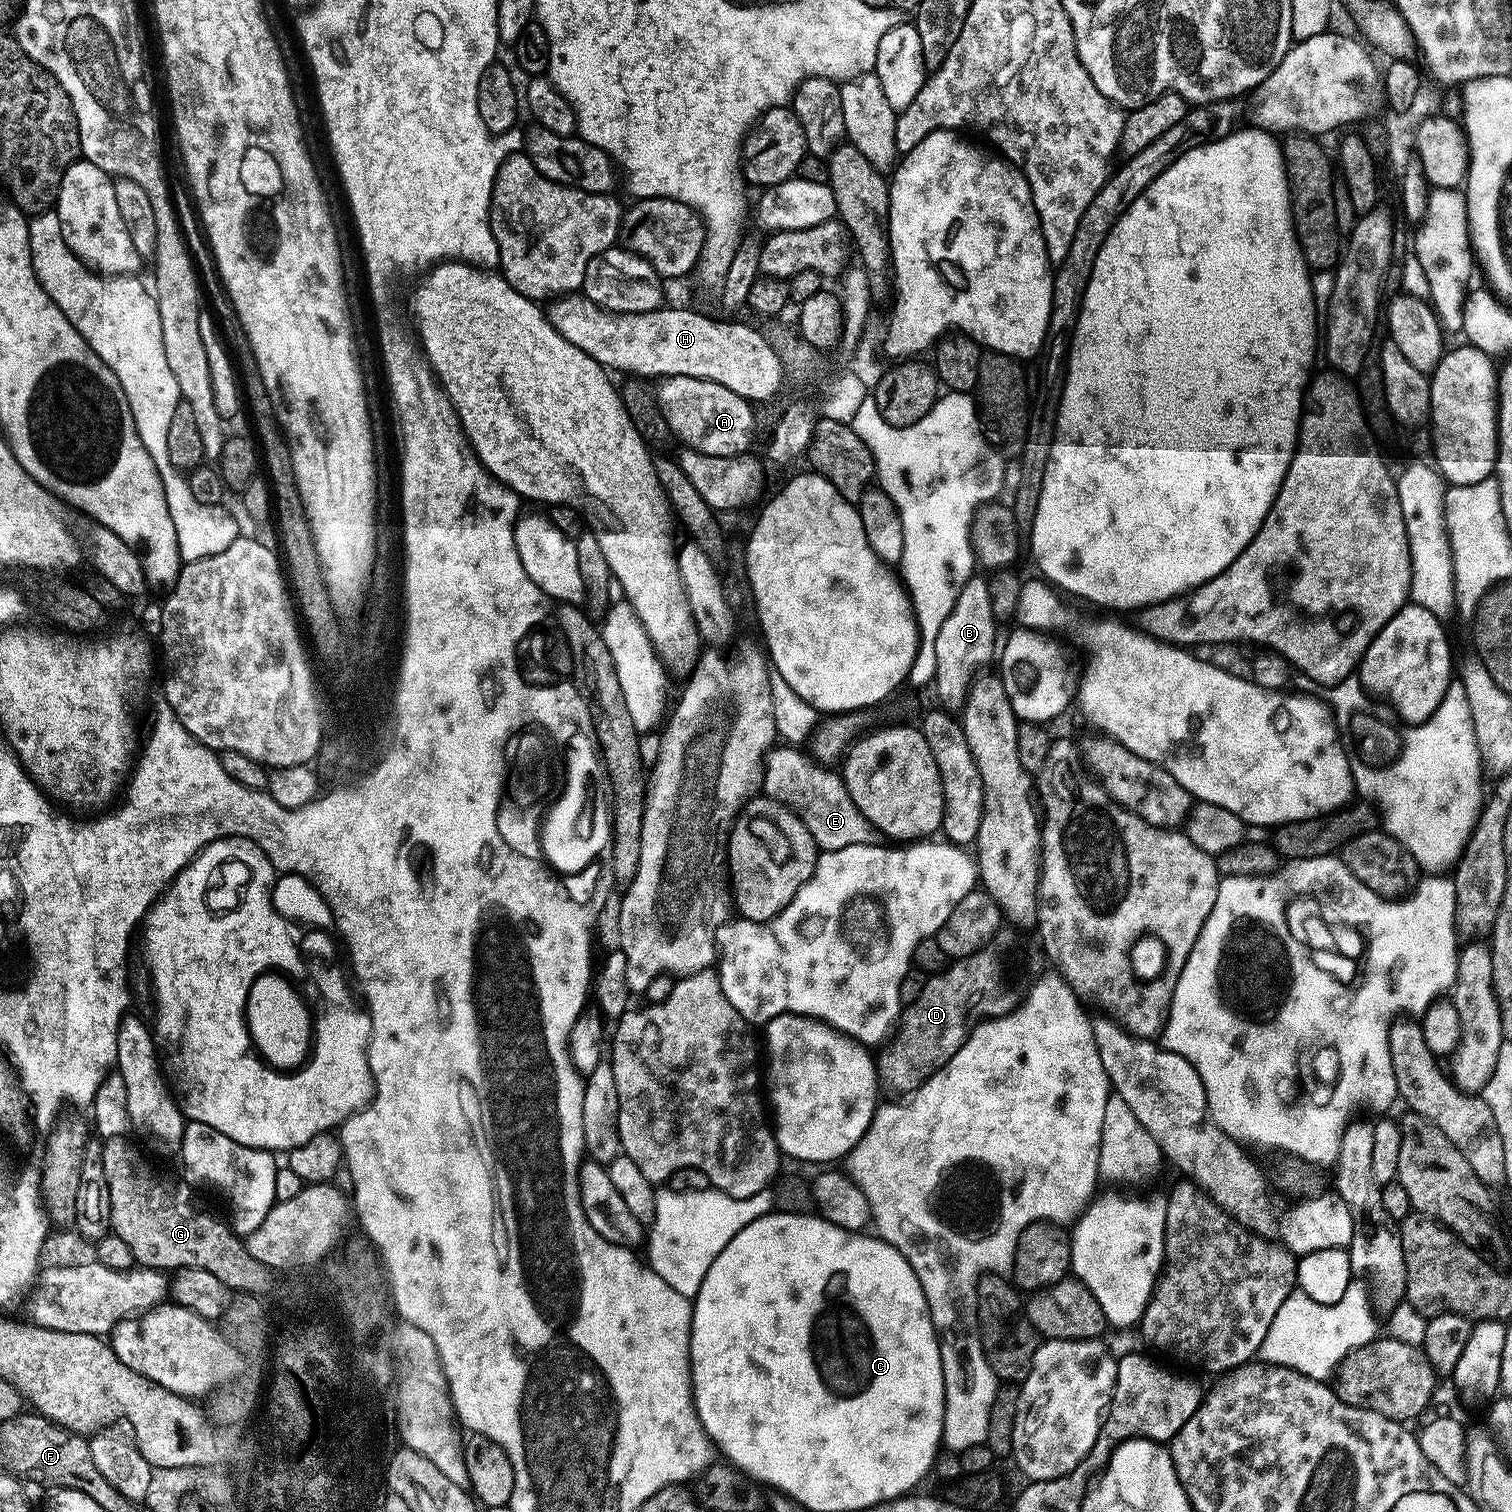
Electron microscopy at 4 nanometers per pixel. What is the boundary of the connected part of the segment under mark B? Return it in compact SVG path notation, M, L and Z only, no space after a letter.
M980 574L971 576L966 582L966 586L962 586L962 590L958 594L958 602L954 602L954 610L950 610L950 614L946 614L946 622L942 622L942 630L938 630L938 638L934 644L934 654L936 655L934 689L936 688L936 696L944 703L941 705L945 709L963 709L964 699L968 695L968 685L978 670L976 664L990 659L991 656L993 659L994 653L997 651L996 628L998 628L998 622L994 618L994 606L990 606L990 588L991 583L987 579L983 580Z

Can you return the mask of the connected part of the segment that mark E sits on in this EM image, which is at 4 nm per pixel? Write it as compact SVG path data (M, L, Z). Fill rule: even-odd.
M796 746L773 747L762 763L763 791L772 799L802 814L804 825L810 830L817 849L829 852L842 850L846 846L875 844L878 833L872 823L864 817L862 810L854 806L854 798L848 796L843 775L831 772L815 764L806 753Z

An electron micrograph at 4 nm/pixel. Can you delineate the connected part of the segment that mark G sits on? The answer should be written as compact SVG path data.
M124 1136L104 1140L101 1156L106 1186L109 1188L110 1228L118 1234L118 1238L122 1238L122 1242L126 1242L126 1246L130 1246L130 1254L137 1265L159 1270L210 1270L214 1278L218 1278L230 1290L236 1291L237 1288L241 1294L247 1294L254 1287L252 1279L244 1276L244 1252L248 1249L247 1243L237 1236L225 1221L223 1224L222 1221L215 1220L210 1213L199 1212L192 1205L193 1189L187 1183L179 1179L163 1180L148 1165L147 1158Z

